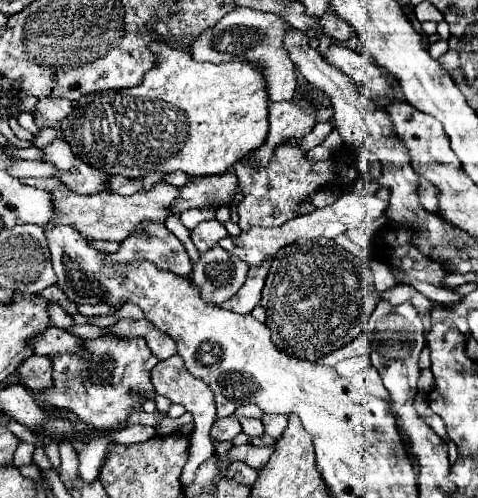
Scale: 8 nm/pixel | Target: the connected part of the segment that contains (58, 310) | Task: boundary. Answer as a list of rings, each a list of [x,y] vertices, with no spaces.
[[[50,303],[50,305],[48,305],[48,313],[50,313],[50,319],[52,319],[52,323],[54,323],[56,327],[68,329],[68,327],[74,327],[74,325],[76,325],[74,319],[72,319],[62,307],[58,307],[56,303]]]

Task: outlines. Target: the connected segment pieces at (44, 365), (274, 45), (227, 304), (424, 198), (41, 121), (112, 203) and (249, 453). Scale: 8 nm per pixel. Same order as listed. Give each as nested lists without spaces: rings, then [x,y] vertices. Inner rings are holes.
[[[32,355],[28,357],[18,373],[20,373],[20,381],[34,393],[40,393],[40,391],[46,391],[50,389],[50,383],[52,381],[52,361],[50,357],[38,357],[38,355]]]
[[[238,7],[232,13],[224,15],[212,29],[206,29],[198,41],[192,45],[190,55],[196,61],[210,61],[210,63],[226,63],[226,61],[252,61],[264,67],[266,75],[266,91],[268,99],[284,101],[294,95],[296,89],[296,75],[294,63],[284,49],[284,37],[290,31],[290,23],[270,11],[256,11],[250,7]]]
[[[264,261],[258,267],[250,267],[246,283],[242,285],[242,289],[230,301],[224,301],[222,307],[228,311],[234,311],[234,313],[242,313],[242,315],[250,313],[260,301],[260,293],[264,287],[268,267],[270,267],[270,261]]]
[[[420,179],[418,181],[418,195],[420,195],[420,201],[424,205],[424,209],[432,211],[434,215],[440,215],[438,213],[438,199],[436,199],[436,189],[426,181],[426,179]]]
[[[40,99],[36,105],[36,125],[40,129],[60,129],[62,121],[72,113],[72,103],[68,99]]]
[[[24,179],[32,187],[42,187],[52,193],[54,207],[56,207],[56,225],[72,225],[88,239],[102,239],[102,241],[124,241],[130,233],[142,233],[146,229],[146,221],[166,223],[172,215],[170,205],[180,197],[180,187],[170,183],[158,183],[148,193],[134,193],[130,197],[118,193],[96,193],[96,195],[80,195],[70,193],[66,185],[58,179]]]
[[[251,443],[240,446],[232,446],[228,455],[231,462],[242,461],[250,467],[260,467],[266,465],[268,459],[274,453],[274,447],[257,447]]]

